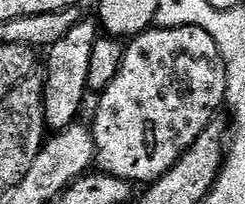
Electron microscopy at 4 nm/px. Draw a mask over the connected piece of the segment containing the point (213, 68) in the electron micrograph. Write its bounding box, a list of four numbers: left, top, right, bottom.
[92,26,226,184]

